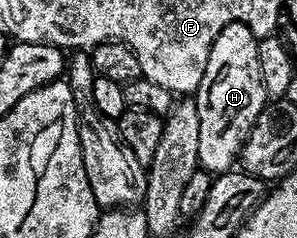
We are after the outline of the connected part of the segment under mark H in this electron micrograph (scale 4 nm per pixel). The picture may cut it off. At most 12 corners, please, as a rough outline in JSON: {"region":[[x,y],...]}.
{"region":[[258,37],[214,38],[198,106],[200,168],[237,163],[266,105]]}

